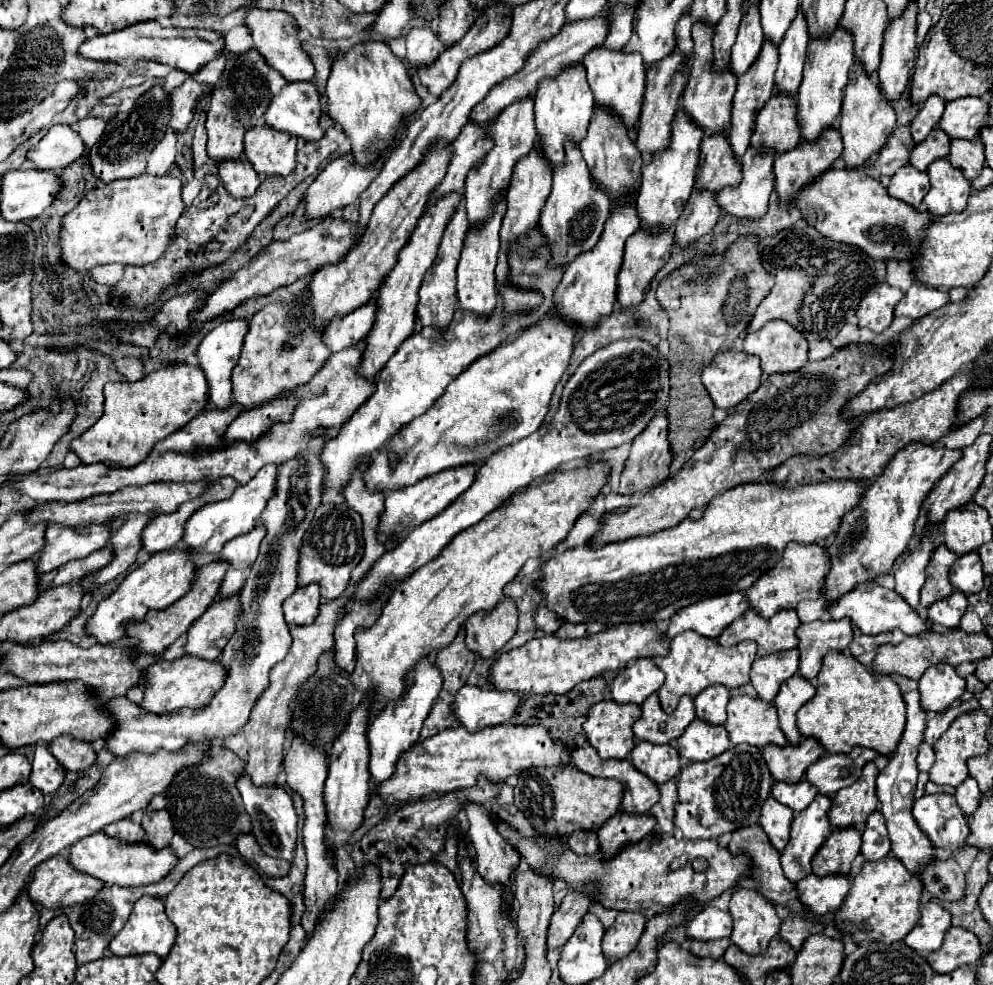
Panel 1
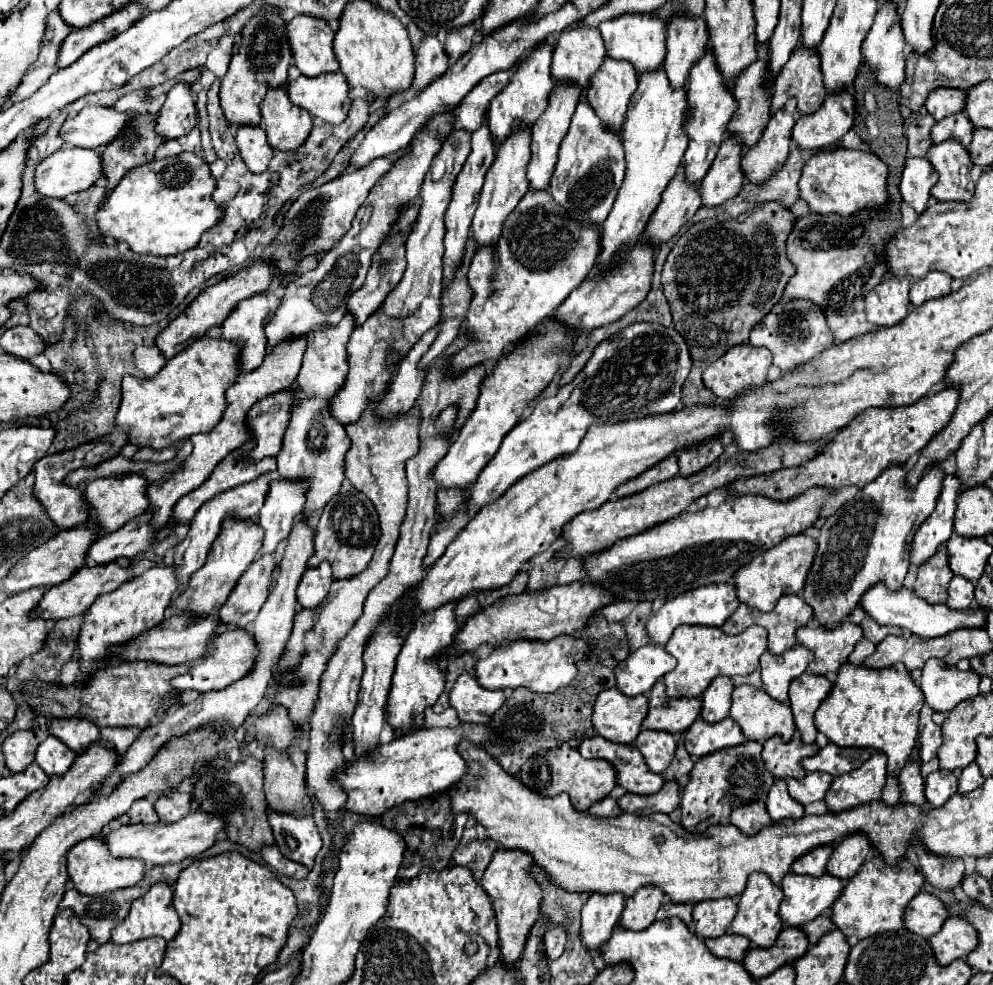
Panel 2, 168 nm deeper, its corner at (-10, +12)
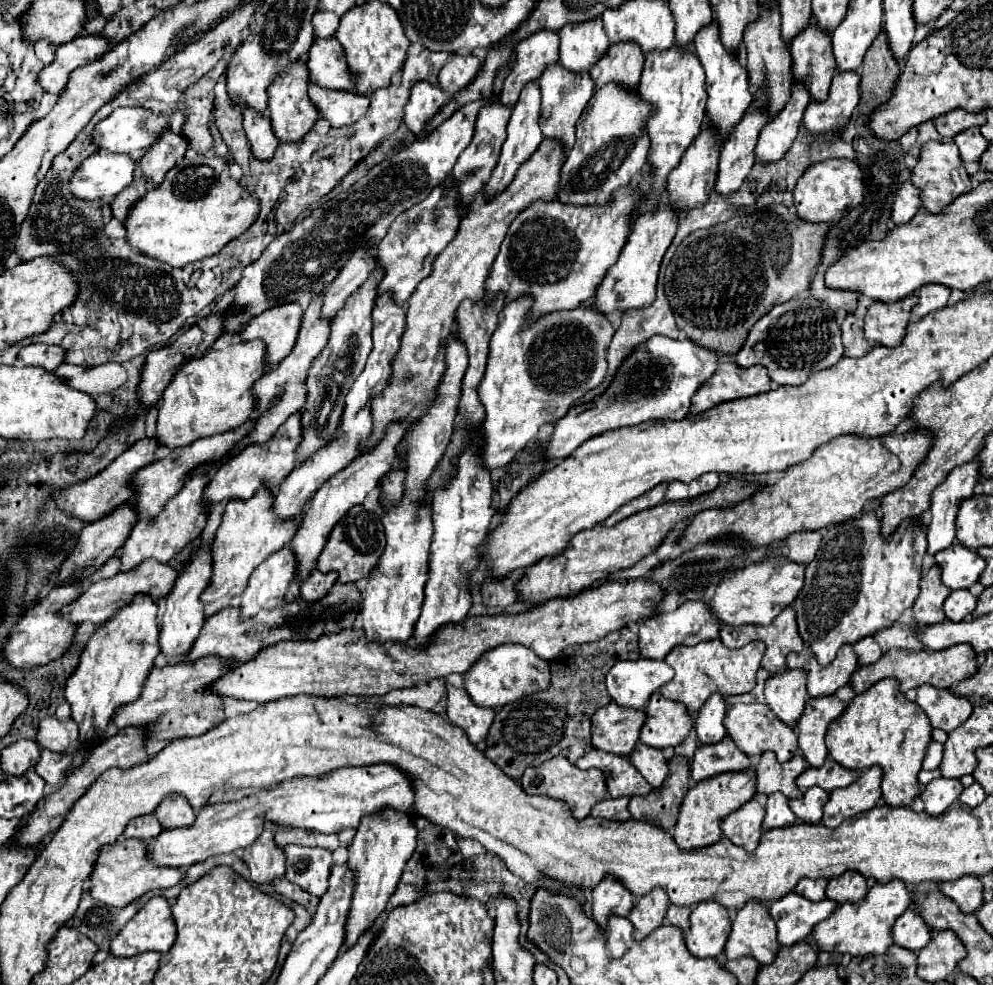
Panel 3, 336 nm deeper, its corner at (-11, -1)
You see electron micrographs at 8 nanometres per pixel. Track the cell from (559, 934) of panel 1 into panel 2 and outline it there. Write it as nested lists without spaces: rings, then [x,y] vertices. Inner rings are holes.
[[[554,926],[550,930],[546,930],[544,934],[544,948],[546,948],[546,956],[550,960],[556,960],[562,952],[564,952],[564,944],[566,944],[566,928],[564,926]]]

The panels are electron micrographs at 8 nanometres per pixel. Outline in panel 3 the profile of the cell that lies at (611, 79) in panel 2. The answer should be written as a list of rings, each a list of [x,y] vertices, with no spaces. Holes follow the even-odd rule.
[[[609,45],[607,57],[591,69],[595,87],[603,87],[609,81],[635,87],[643,71],[643,61],[645,57],[639,53],[639,45]]]

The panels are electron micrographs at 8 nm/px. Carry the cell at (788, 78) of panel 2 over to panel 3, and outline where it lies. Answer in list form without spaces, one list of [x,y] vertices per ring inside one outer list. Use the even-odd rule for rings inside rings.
[[[809,21],[807,29],[791,41],[793,73],[801,79],[813,101],[827,99],[831,79],[835,75],[835,57],[831,57],[831,37],[815,29],[815,21]]]

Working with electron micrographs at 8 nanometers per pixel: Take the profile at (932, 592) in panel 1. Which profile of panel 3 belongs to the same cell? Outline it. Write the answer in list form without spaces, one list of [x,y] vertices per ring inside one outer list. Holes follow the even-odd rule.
[[[933,565],[927,575],[921,577],[921,593],[913,603],[913,619],[917,625],[935,625],[945,621],[943,603],[951,589],[943,585],[939,577],[939,565]]]

